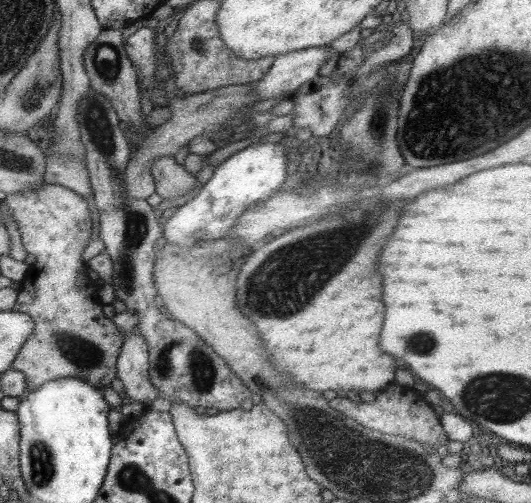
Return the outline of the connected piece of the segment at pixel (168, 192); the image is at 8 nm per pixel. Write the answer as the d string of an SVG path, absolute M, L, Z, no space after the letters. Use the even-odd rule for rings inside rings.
M170 155L157 158L151 166L150 174L153 176L155 192L162 202L180 198L196 186L195 175L188 173Z

